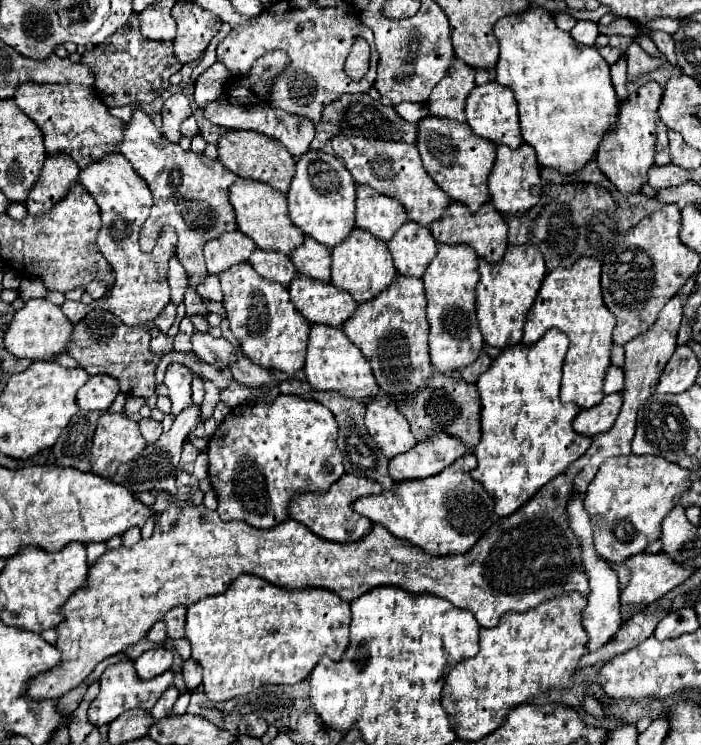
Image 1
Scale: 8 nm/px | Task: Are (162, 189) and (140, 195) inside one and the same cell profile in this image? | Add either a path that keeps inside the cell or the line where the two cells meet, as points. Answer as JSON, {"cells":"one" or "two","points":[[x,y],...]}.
{"cells":"two","points":[[120,153],[131,162],[135,172],[145,180],[153,195],[154,206],[151,208],[150,215],[140,231],[139,242],[142,250]]}

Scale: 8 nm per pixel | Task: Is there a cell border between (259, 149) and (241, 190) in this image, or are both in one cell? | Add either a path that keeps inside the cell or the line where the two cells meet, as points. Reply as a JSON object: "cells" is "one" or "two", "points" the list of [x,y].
{"cells":"two","points":[[238,177],[264,182],[271,186],[271,188],[286,195]]}

